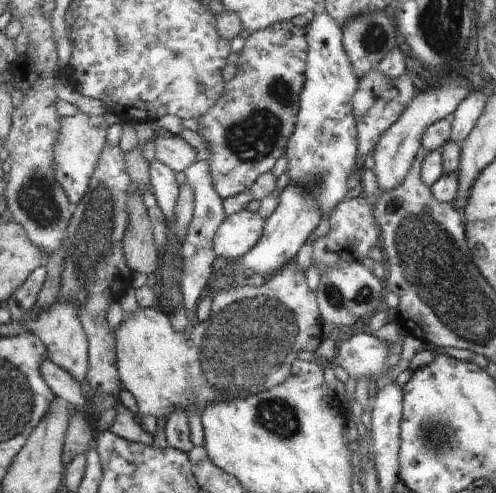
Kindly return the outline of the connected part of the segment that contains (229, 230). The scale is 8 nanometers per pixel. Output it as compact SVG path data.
M248 209L231 216L226 215L212 238L215 260L224 258L226 262L234 262L242 258L260 240L264 224L264 219Z

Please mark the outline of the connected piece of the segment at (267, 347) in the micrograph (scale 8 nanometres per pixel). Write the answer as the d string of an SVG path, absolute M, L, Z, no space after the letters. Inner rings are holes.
M295 258L276 270L262 286L240 283L207 293L212 299L212 312L191 329L176 331L170 316L156 306L140 308L125 316L116 330L116 367L123 387L136 399L139 412L168 419L176 408L188 414L188 408L194 404L196 412L202 414L208 404L240 400L286 382L298 353L316 352L324 338L315 292L308 287L305 272L299 268Z

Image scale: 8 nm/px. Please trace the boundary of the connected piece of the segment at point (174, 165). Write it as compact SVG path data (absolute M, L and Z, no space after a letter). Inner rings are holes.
M169 133L168 136L157 136L154 138L155 159L174 173L182 172L196 163L197 151L184 138Z

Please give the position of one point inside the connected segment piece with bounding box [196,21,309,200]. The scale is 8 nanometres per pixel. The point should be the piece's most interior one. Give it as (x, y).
(248, 129)

